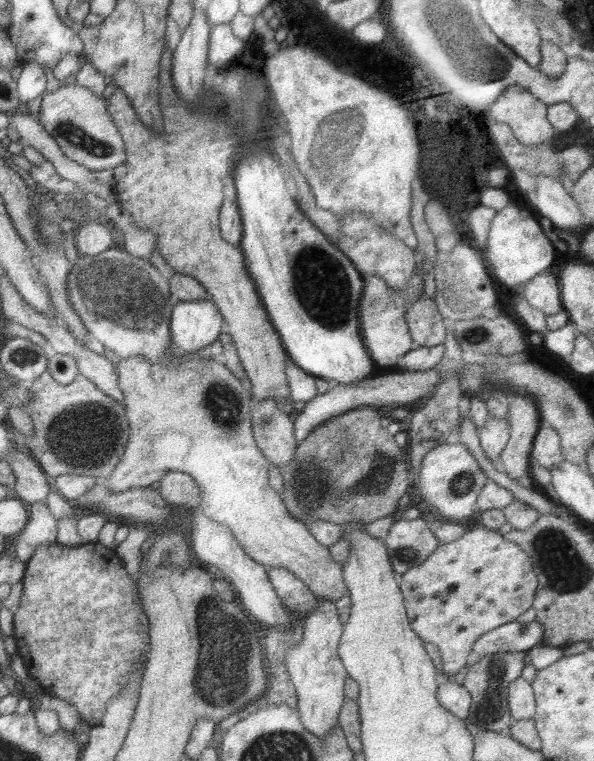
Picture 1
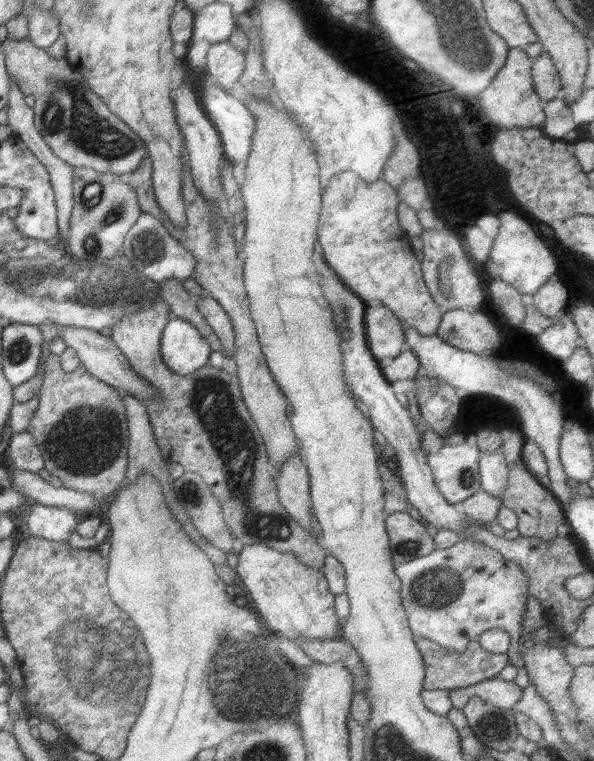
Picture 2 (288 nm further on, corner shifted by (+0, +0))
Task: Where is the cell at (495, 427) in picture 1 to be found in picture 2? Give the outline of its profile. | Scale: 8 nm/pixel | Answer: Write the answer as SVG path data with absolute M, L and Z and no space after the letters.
M503 452L481 454L479 474L481 474L481 490L501 500L509 484L509 466L505 462L505 454Z

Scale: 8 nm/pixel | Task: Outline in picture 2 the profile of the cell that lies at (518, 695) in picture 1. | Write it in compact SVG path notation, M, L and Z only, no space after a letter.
M499 678L493 680L483 680L479 684L467 686L467 688L457 688L457 690L449 690L449 698L451 698L451 706L457 710L463 710L465 704L469 702L469 698L479 696L483 702L509 710L513 708L519 700L521 700L523 690L515 686L515 682L505 682Z

